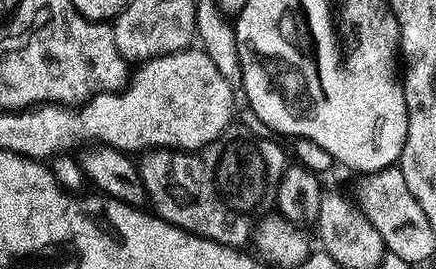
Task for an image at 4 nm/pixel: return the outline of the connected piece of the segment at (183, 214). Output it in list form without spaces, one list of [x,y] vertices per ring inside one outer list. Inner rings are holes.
[[[228,128],[223,136],[198,151],[146,150],[138,158],[137,168],[146,200],[155,204],[155,216],[164,217],[170,225],[196,233],[198,237],[243,247],[246,241],[248,244],[252,240],[259,204],[269,193],[267,181],[278,182],[289,157],[277,142],[270,141],[275,140],[270,136],[258,141],[249,130],[235,128]]]

